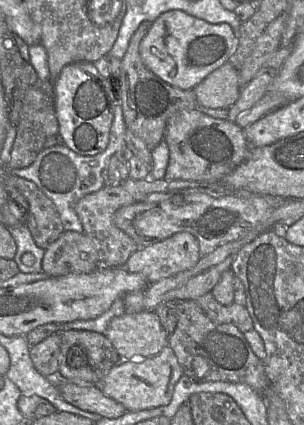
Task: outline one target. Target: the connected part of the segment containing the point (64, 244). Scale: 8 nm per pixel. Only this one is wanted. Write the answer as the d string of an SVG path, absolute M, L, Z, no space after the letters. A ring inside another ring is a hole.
M64 231L45 250L41 266L50 277L89 273L98 267L98 255L84 233Z

